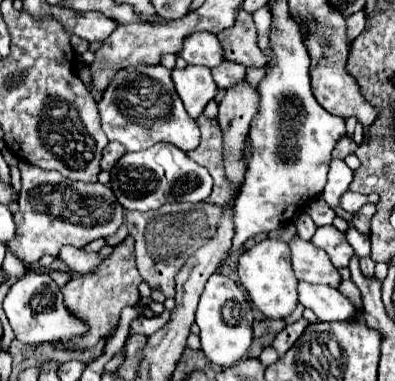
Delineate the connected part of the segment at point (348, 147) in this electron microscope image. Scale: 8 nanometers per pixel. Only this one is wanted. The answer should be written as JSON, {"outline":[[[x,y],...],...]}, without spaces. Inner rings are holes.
{"outline":[[[342,135],[342,137],[338,139],[334,151],[332,151],[332,157],[334,157],[334,159],[344,159],[346,155],[356,153],[358,147],[360,147],[360,145],[354,141],[354,137],[350,137],[350,135]]]}

